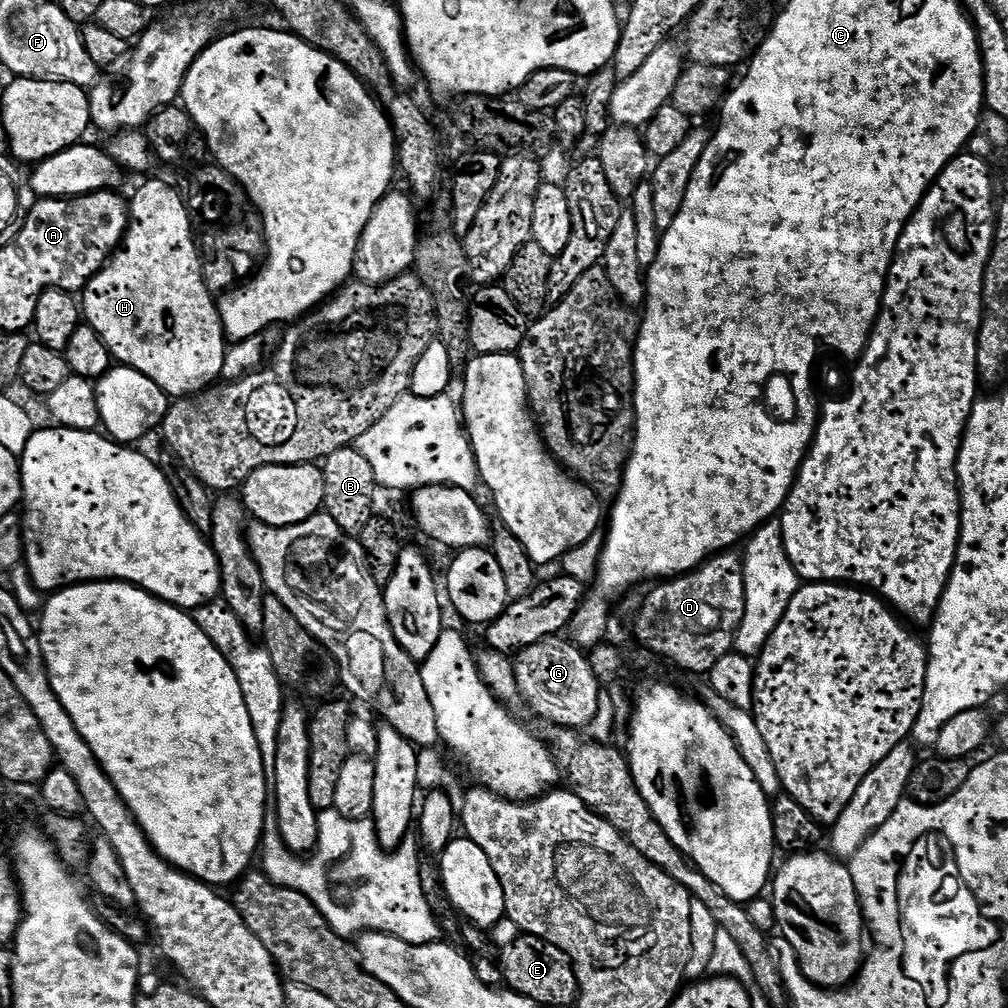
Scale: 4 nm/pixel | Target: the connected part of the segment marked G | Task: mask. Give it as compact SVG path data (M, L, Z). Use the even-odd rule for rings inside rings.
M552 636L548 640L534 642L534 646L526 646L521 652L515 653L514 663L516 666L516 681L518 682L518 690L520 691L523 703L528 703L542 719L549 720L549 725L559 726L561 728L571 728L573 730L584 730L587 729L593 721L595 721L596 712L600 708L600 701L602 699L602 684L601 681L596 679L596 675L592 669L592 663L588 661L587 655L585 655L581 649L577 648L576 645L572 643L571 639L561 638L560 636Z

